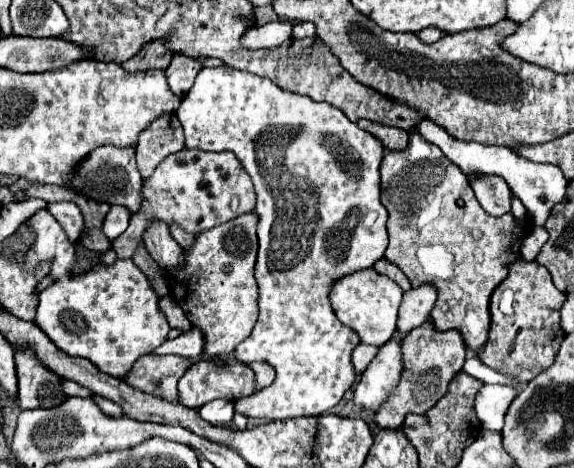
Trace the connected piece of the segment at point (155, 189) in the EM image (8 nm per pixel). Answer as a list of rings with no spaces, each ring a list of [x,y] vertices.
[[[181,149],[179,153],[171,153],[159,163],[159,169],[155,169],[155,173],[143,181],[141,195],[141,209],[131,215],[127,231],[113,241],[113,249],[119,259],[131,259],[135,255],[135,251],[143,245],[143,233],[155,221],[163,221],[169,227],[175,223],[183,231],[197,235],[255,209],[253,181],[231,151],[209,153]]]

